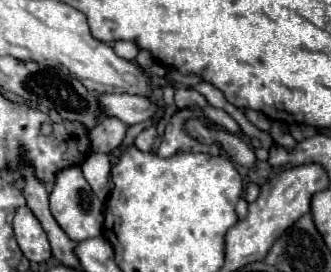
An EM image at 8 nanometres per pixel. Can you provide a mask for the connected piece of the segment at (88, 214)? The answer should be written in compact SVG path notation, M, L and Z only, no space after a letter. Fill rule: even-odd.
M69 166L57 174L53 192L49 196L51 204L51 214L57 220L57 224L63 228L63 232L73 240L73 242L83 242L89 238L95 238L101 234L103 228L103 204L99 198L93 194L91 186L83 178L83 172L79 166Z

